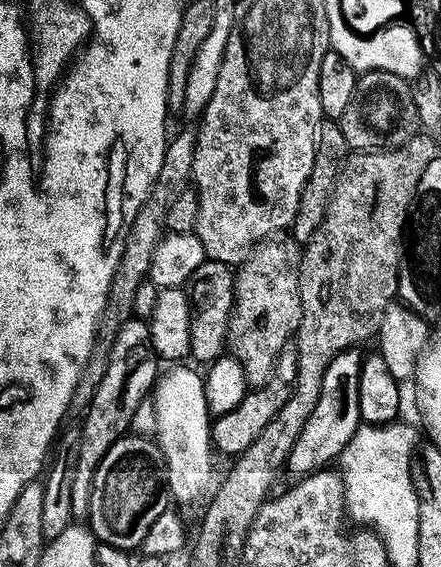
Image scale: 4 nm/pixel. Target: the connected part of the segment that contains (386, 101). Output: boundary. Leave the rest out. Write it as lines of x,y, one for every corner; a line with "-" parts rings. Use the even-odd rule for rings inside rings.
368,71
359,78
356,93
352,97
352,105
348,105
344,117
340,121
344,129
344,141
348,141
351,152
389,151
391,147
408,145
420,133
420,114
413,101
413,86
399,75
387,71

